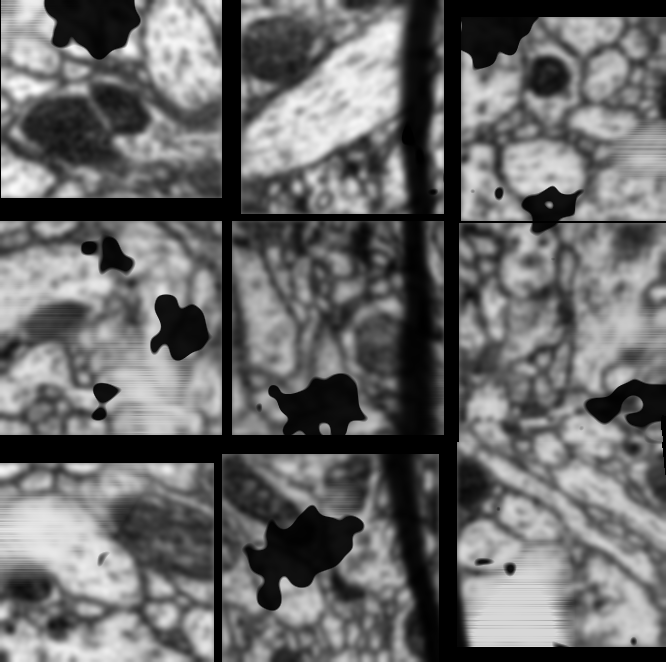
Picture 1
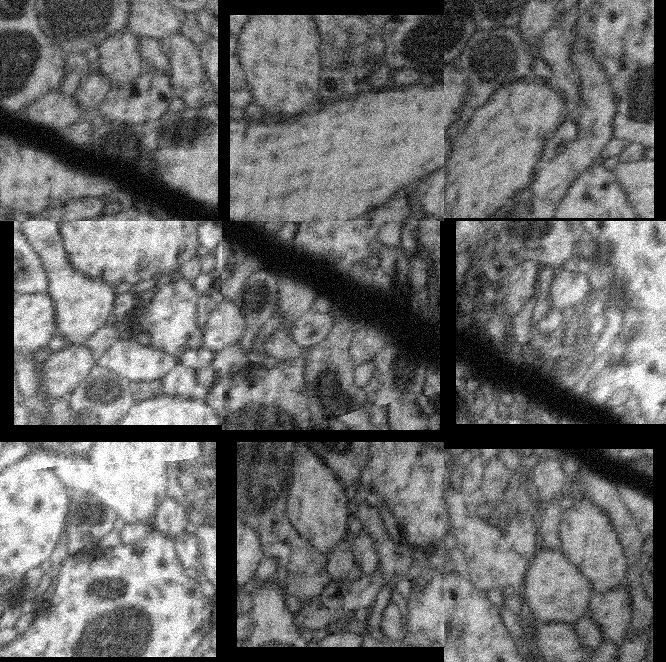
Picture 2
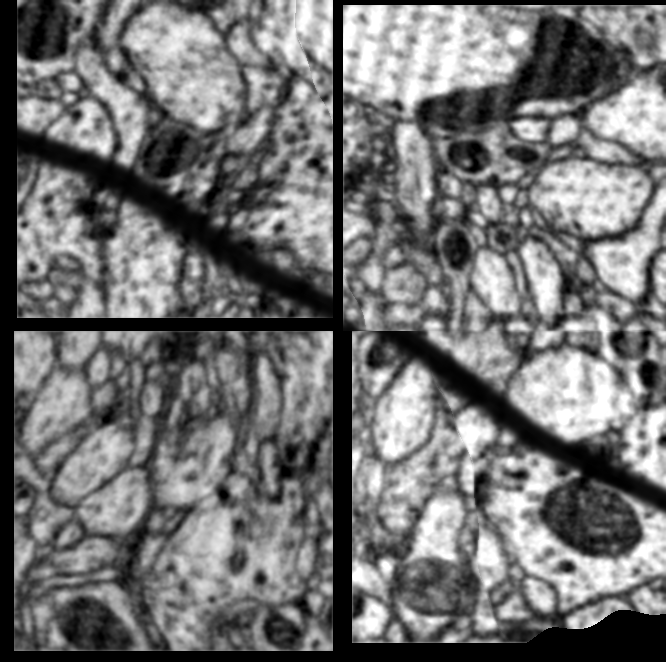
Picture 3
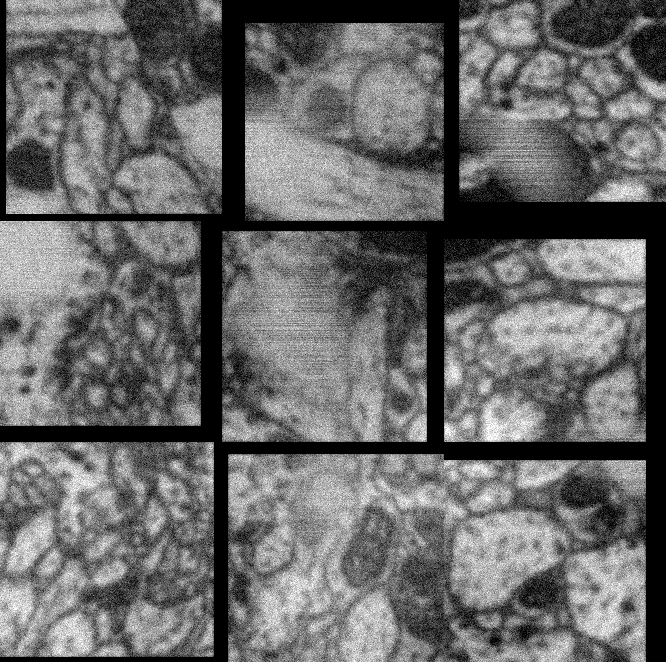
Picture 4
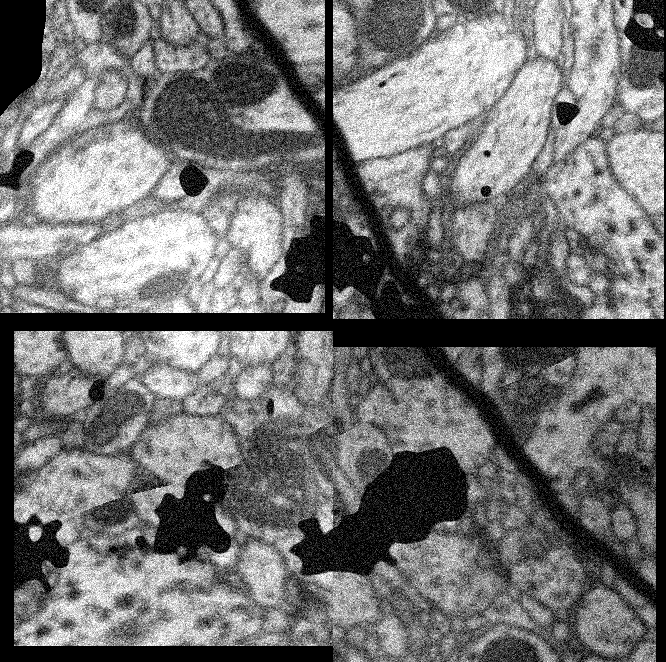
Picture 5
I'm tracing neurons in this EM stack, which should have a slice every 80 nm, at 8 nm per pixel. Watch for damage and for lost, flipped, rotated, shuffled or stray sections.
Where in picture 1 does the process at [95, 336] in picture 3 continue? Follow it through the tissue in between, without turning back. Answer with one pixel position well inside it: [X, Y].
[547, 445]

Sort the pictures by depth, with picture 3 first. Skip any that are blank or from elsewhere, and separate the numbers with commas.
3, 2, 4, 5, 1

